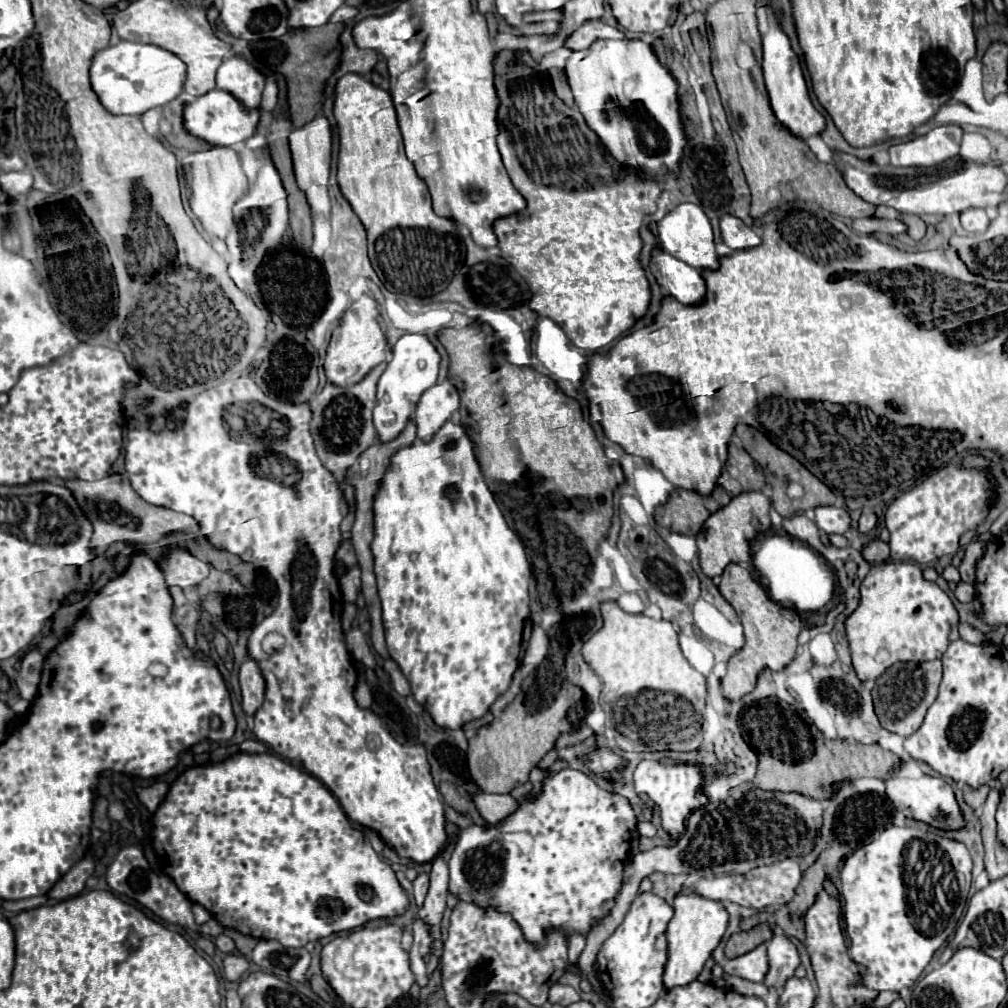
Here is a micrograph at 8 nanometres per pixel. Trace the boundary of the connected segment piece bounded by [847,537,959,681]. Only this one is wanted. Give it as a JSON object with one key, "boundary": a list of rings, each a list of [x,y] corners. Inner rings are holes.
{"boundary":[[[875,537],[869,541],[861,555],[865,561],[871,565],[871,571],[861,583],[861,605],[853,611],[853,615],[847,619],[847,639],[849,639],[849,649],[853,657],[853,667],[859,675],[861,681],[877,679],[885,669],[889,669],[897,661],[929,661],[929,659],[939,659],[945,649],[949,647],[949,629],[951,621],[959,619],[953,601],[949,595],[933,581],[927,581],[923,577],[923,571],[917,563],[885,563],[889,555],[889,545]]]}

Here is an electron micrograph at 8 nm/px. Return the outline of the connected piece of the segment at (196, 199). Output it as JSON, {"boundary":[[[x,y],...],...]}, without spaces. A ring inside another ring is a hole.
{"boundary":[[[211,147],[207,151],[195,151],[185,157],[183,171],[185,171],[187,187],[189,187],[189,205],[193,213],[201,219],[205,231],[211,237],[225,239],[227,233],[235,225],[233,205],[247,191],[247,177],[241,169],[239,153],[231,147]]]}

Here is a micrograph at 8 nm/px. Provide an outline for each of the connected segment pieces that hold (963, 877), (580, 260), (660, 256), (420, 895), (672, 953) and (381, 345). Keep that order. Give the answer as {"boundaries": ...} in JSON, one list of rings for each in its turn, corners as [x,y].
{"boundaries":[[[[927,825],[919,827],[889,827],[877,841],[857,849],[845,859],[841,869],[841,895],[845,913],[845,931],[851,939],[849,957],[865,965],[861,985],[873,991],[901,991],[913,987],[923,969],[933,959],[933,953],[955,931],[957,921],[965,909],[971,885],[971,857],[969,851],[951,839],[945,839]]],[[[497,51],[497,59],[495,59],[495,85],[499,87],[499,97],[503,99],[501,107],[499,107],[499,135],[497,135],[497,143],[499,143],[499,151],[503,157],[503,163],[507,167],[507,173],[515,185],[515,189],[527,199],[527,209],[511,215],[507,219],[499,219],[499,223],[495,223],[495,233],[499,239],[499,249],[503,259],[507,259],[515,271],[519,271],[519,275],[527,281],[533,297],[529,307],[539,315],[539,317],[547,317],[551,321],[555,321],[559,327],[563,327],[565,335],[579,347],[579,349],[589,349],[589,351],[597,351],[605,345],[609,345],[611,341],[623,337],[625,333],[629,333],[635,323],[639,319],[643,319],[649,311],[651,305],[651,289],[649,289],[649,281],[645,277],[645,269],[641,265],[641,249],[643,249],[643,241],[639,235],[639,227],[643,223],[645,215],[653,215],[657,211],[657,201],[661,195],[661,187],[659,181],[653,179],[647,173],[639,173],[637,169],[623,165],[619,161],[615,161],[609,151],[605,149],[605,145],[601,143],[601,139],[589,129],[589,125],[585,123],[583,115],[579,113],[579,109],[575,107],[567,107],[553,91],[551,79],[545,71],[541,71],[539,63],[535,63],[531,59],[531,55],[527,51]]],[[[655,249],[651,259],[651,273],[663,289],[663,295],[677,299],[683,305],[701,305],[707,295],[707,285],[695,267],[675,259],[667,251]]],[[[421,873],[415,881],[413,881],[413,897],[417,907],[423,907],[423,901],[427,897],[427,889],[429,889],[429,875]]],[[[695,893],[677,895],[673,909],[675,909],[675,915],[667,927],[669,957],[667,957],[667,965],[665,965],[665,973],[663,973],[665,991],[671,991],[675,987],[687,987],[689,983],[697,981],[707,959],[719,945],[719,941],[727,929],[727,919],[729,919],[729,915],[721,903],[703,899]]],[[[363,293],[343,315],[341,325],[333,331],[331,343],[327,347],[327,355],[325,355],[325,373],[327,379],[335,385],[347,387],[351,383],[359,383],[359,379],[363,379],[363,375],[367,375],[367,371],[371,371],[375,365],[379,365],[385,355],[385,337],[383,331],[379,327],[379,303],[369,295]]]]}

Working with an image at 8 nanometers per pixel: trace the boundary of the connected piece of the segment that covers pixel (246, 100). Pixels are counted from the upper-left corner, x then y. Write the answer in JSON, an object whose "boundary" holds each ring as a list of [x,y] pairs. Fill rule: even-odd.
{"boundary":[[[233,53],[229,59],[225,59],[217,71],[217,89],[231,91],[247,107],[261,103],[263,87],[265,75],[239,53]]]}

